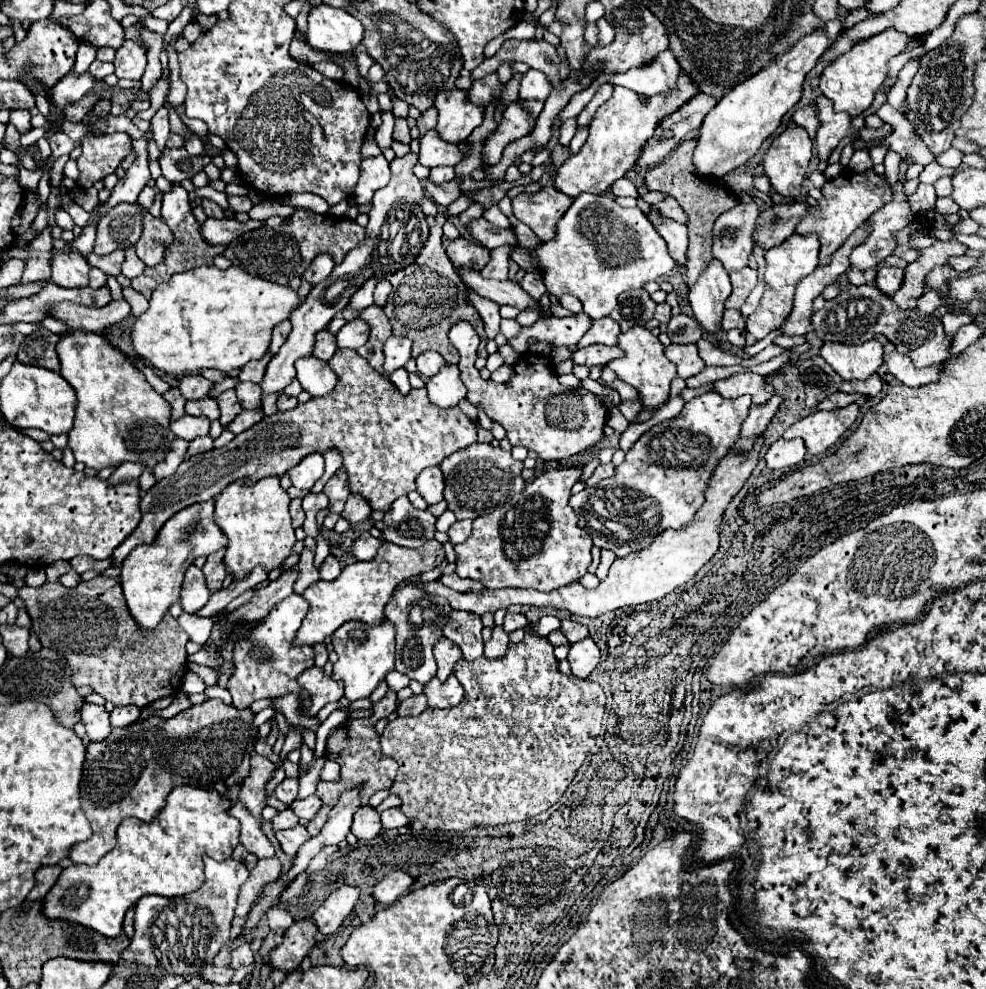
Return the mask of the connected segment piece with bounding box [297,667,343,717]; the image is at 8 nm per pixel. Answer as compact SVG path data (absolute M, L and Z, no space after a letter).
M311 667L299 675L299 685L309 691L311 695L311 707L303 709L301 713L307 717L315 717L315 713L325 707L327 703L335 703L343 697L343 685L333 681L329 675L325 675L323 669Z

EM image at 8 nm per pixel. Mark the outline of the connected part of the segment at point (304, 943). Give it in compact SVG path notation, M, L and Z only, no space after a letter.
M305 919L295 921L283 935L283 943L271 949L269 953L269 965L273 969L279 969L283 973L291 973L297 969L297 965L303 961L303 957L311 951L315 945L317 927Z

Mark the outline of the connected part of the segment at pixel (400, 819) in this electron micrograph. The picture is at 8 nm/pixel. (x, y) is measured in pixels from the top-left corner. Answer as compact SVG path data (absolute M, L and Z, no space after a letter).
M395 807L395 809L387 809L387 811L383 811L383 813L381 813L381 823L383 823L383 827L385 827L385 829L403 827L403 825L407 825L407 817L405 817L405 815L401 815L399 807Z

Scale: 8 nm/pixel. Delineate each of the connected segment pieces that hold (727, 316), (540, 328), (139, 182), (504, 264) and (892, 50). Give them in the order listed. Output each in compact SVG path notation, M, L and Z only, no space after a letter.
M725 309L721 327L725 331L729 331L729 329L745 329L745 321L743 321L743 317L741 317L741 313L737 309Z
M575 313L569 317L549 317L549 319L539 319L531 327L523 327L523 331L511 341L511 347L517 351L523 351L529 343L529 339L537 341L549 341L555 347L559 345L577 345L581 335L587 333L587 327L591 327L591 317L587 313Z
M137 139L133 141L133 149L137 151L137 159L133 161L133 165L127 169L125 177L119 179L119 183L115 185L109 201L105 205L99 207L101 215L105 215L111 207L115 207L121 201L127 203L137 203L137 195L141 193L141 189L149 183L151 173L147 167L147 139Z
M499 247L491 251L491 259L489 263L483 267L481 275L485 279L507 279L507 271L509 271L509 251L513 247Z
M887 29L879 35L873 35L871 39L863 39L863 43L855 43L855 47L851 47L851 51L843 53L839 59L835 59L835 63L829 65L823 71L823 75L819 77L819 87L821 87L823 95L833 101L835 111L845 111L851 117L857 117L865 109L869 109L877 89L881 87L881 83L887 75L887 61L893 55L899 55L907 47L909 39L911 39L909 35L903 35L895 29Z

